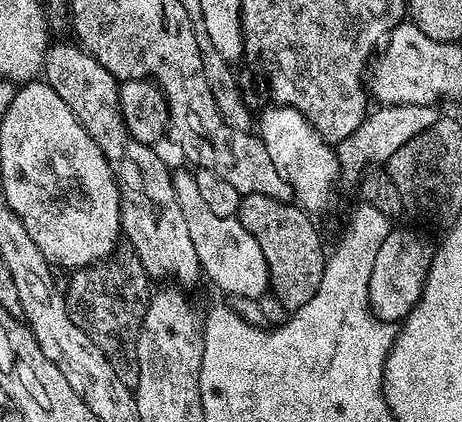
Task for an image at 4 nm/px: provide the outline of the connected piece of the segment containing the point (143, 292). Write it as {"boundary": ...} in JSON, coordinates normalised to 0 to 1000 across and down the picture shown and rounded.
{"boundary":[[[268,576],[242,592],[242,602],[203,628],[162,640],[143,666],[143,711],[152,756],[229,841],[247,870],[247,889],[264,908],[292,917],[299,908],[299,794],[320,735],[325,659],[284,581]]]}

